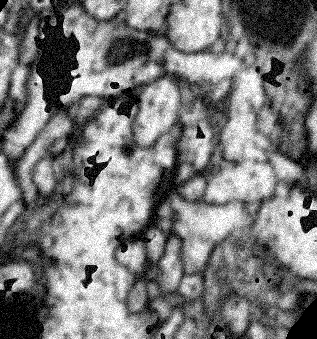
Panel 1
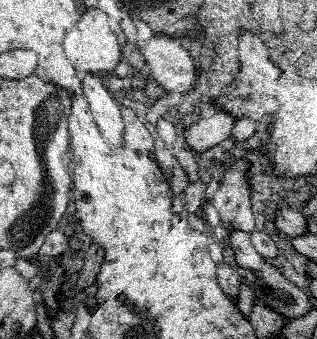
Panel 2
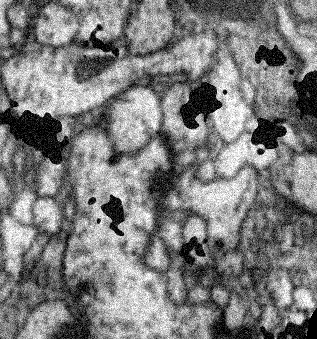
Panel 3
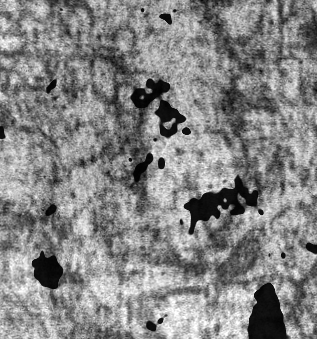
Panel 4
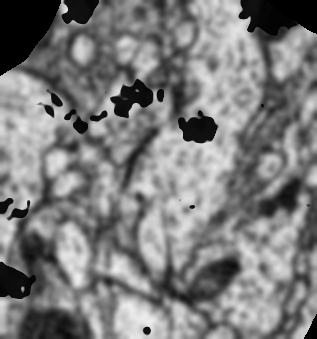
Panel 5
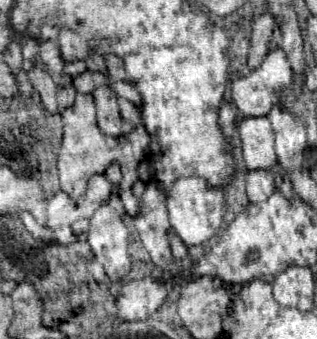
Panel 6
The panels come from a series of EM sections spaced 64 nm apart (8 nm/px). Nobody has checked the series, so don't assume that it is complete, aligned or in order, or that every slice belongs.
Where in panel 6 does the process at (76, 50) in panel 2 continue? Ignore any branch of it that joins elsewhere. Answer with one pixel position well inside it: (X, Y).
(202, 304)

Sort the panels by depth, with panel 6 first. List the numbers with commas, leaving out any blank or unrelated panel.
6, 3, 1, 4, 5, 2

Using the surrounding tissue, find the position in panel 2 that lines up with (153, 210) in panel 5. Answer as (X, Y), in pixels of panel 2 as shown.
(122, 149)

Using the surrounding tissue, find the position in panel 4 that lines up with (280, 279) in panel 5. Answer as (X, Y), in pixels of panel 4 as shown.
(311, 213)

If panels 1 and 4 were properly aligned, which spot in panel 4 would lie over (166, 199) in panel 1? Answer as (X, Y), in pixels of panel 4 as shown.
(136, 147)

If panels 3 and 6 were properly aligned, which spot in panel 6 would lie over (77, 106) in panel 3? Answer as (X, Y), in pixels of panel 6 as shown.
(249, 214)

